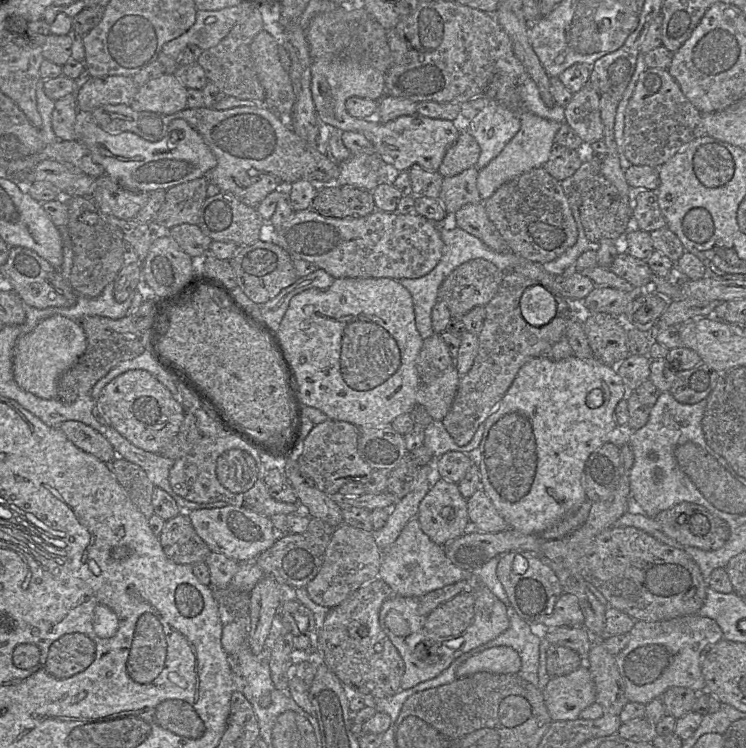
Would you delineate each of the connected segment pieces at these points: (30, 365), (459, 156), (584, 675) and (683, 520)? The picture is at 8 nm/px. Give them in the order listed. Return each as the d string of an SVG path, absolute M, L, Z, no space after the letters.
M53 315L18 338L13 352L14 380L24 391L39 398L57 398L58 379L77 363L86 347L87 338L79 321Z
M460 125L457 140L448 148L439 166L438 173L443 177L452 177L466 169L474 167L480 154L476 140Z
M586 663L570 674L551 677L543 696L553 721L579 718L580 712L596 700L595 684Z
M681 502L653 518L667 536L704 551L720 548L730 535L727 522L692 502Z

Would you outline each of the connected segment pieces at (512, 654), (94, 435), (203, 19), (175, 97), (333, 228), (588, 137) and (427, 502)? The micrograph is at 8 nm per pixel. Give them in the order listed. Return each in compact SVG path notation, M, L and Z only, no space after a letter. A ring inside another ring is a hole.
M498 646L478 653L456 670L457 678L463 678L478 672L494 674L517 674L521 668L521 658L511 647Z
M65 421L59 429L80 450L104 463L112 462L117 454L108 440L99 432L79 421Z
M241 4L216 11L198 10L193 26L166 43L162 52L173 59L179 59L188 45L196 45L202 51L212 48L228 35L241 13Z
M166 72L139 87L130 106L135 111L172 115L187 108L187 90L173 72Z
M312 208L295 211L279 229L270 231L270 238L287 251L293 259L314 263L335 279L338 278L420 278L439 262L443 241L439 228L417 213L400 214L375 210L363 217L337 218L323 216Z
M589 84L574 93L570 103L564 107L565 123L581 138L585 144L603 139L604 127L600 116L600 94Z
M439 478L421 500L416 519L422 531L434 543L444 546L468 531L467 499L459 492L457 483Z

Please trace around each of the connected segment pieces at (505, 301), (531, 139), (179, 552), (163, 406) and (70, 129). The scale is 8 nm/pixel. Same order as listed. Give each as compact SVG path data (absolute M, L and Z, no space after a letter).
M505 272L495 296L484 306L485 319L477 335L477 355L471 369L460 377L452 406L442 419L445 429L459 446L472 439L478 426L492 413L524 364L533 358L548 358L553 345L565 337L569 318L578 318L582 322L583 301L569 301L555 295L557 311L553 320L541 327L528 324L521 314L520 299L525 289L539 284L536 282L515 272Z
M526 111L520 113L520 123L520 129L516 135L494 159L478 171L476 184L482 202L492 196L504 183L532 169L543 167L555 143L555 134L562 126L562 123L541 118Z
M179 514L165 521L158 539L167 558L177 564L192 566L205 562L211 553L207 544L196 533L188 515Z
M129 370L112 379L96 400L109 426L134 446L157 453L178 433L184 410L168 389L145 370Z
M76 92L55 101L52 129L58 140L78 140L78 109Z

